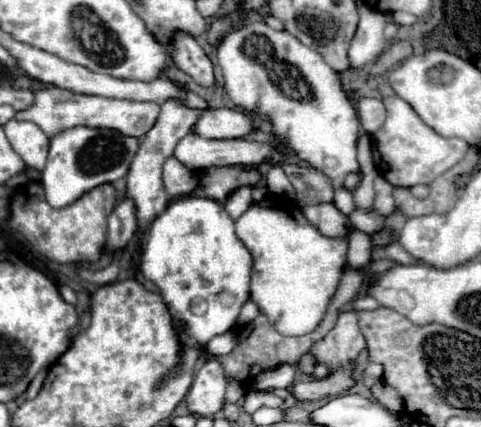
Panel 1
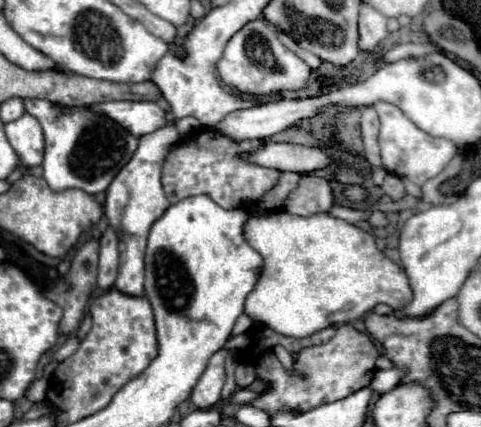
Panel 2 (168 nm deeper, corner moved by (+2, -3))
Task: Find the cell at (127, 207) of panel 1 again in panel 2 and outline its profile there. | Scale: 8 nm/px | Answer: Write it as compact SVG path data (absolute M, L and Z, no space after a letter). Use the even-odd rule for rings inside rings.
M107 227L107 231L99 239L101 251L99 251L99 275L97 285L101 289L111 289L117 277L117 261L119 261L119 239L117 231L113 227Z

